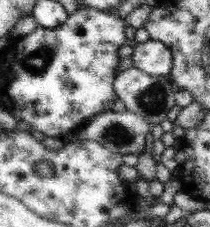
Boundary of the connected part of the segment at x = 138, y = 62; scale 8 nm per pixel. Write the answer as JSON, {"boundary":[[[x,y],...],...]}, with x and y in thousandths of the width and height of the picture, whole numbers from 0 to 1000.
{"boundary":[[[700,176],[629,207],[624,286],[719,339],[800,330],[814,295],[810,225],[762,181]]]}

